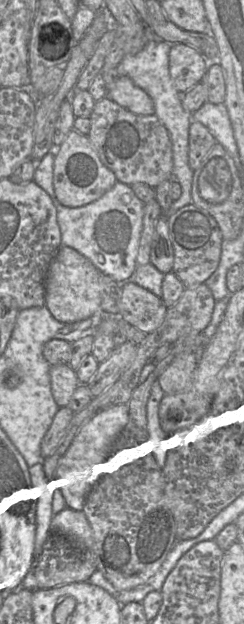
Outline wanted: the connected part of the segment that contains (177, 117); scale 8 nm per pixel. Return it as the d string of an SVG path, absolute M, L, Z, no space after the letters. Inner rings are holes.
M153 38L147 42L144 48L134 55L124 55L117 66L120 76L129 77L133 83L144 90L154 103L154 114L163 123L168 131L172 144L173 180L180 183L182 194L179 199L173 201L170 209L164 215L169 216L180 208L192 203L191 189L193 172L189 166L189 127L192 122L191 113L182 107L182 94L175 88L169 73L169 51L171 44L161 38Z

